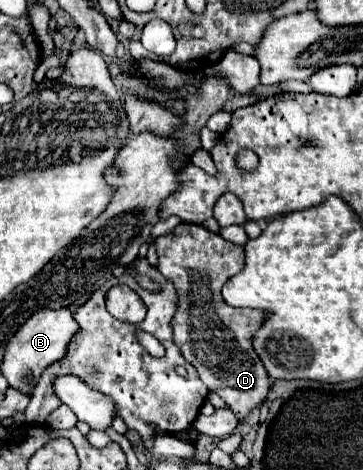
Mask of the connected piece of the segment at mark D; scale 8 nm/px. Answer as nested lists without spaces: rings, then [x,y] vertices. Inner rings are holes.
[[[182,223],[182,229],[174,229],[168,235],[156,239],[158,271],[168,277],[178,289],[178,311],[174,315],[174,341],[182,349],[186,361],[190,361],[202,383],[218,393],[238,419],[258,407],[268,391],[270,377],[252,349],[252,335],[260,329],[264,313],[258,309],[234,309],[222,295],[222,285],[244,267],[244,247],[222,239],[218,233],[210,233],[202,225]]]

